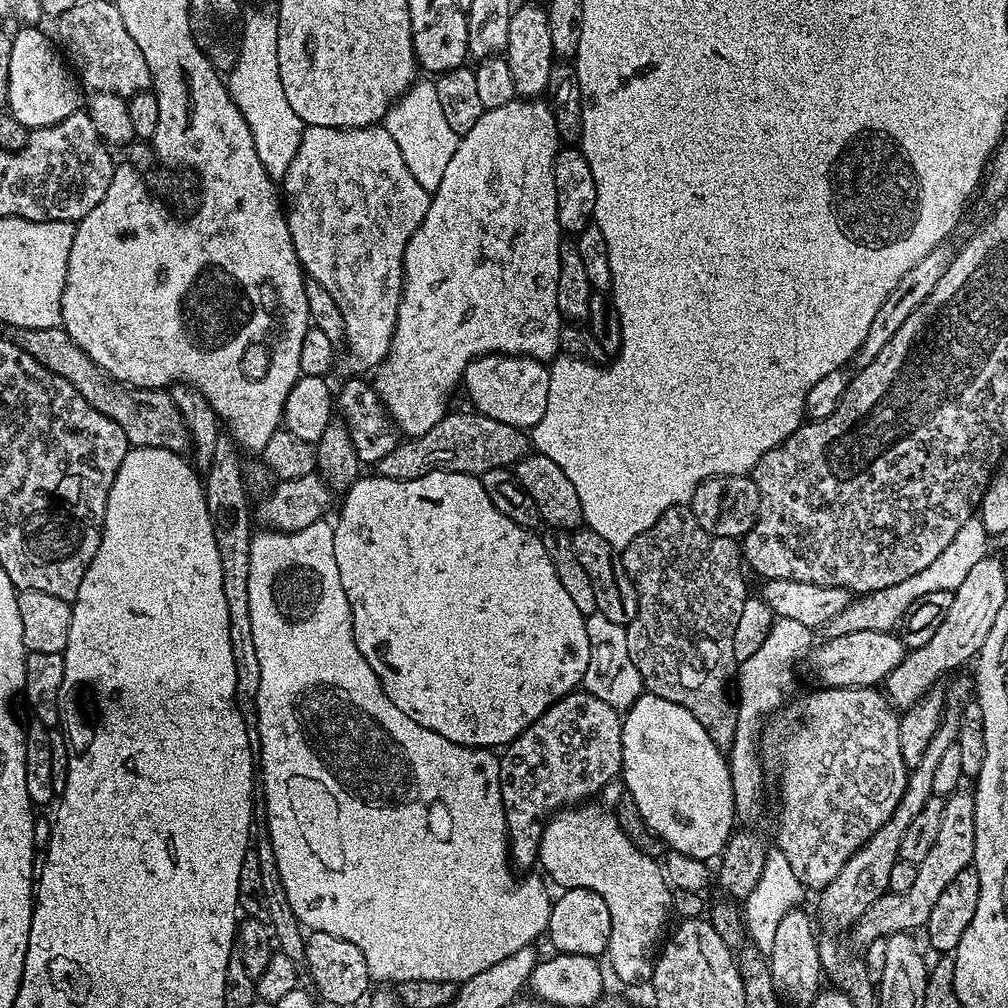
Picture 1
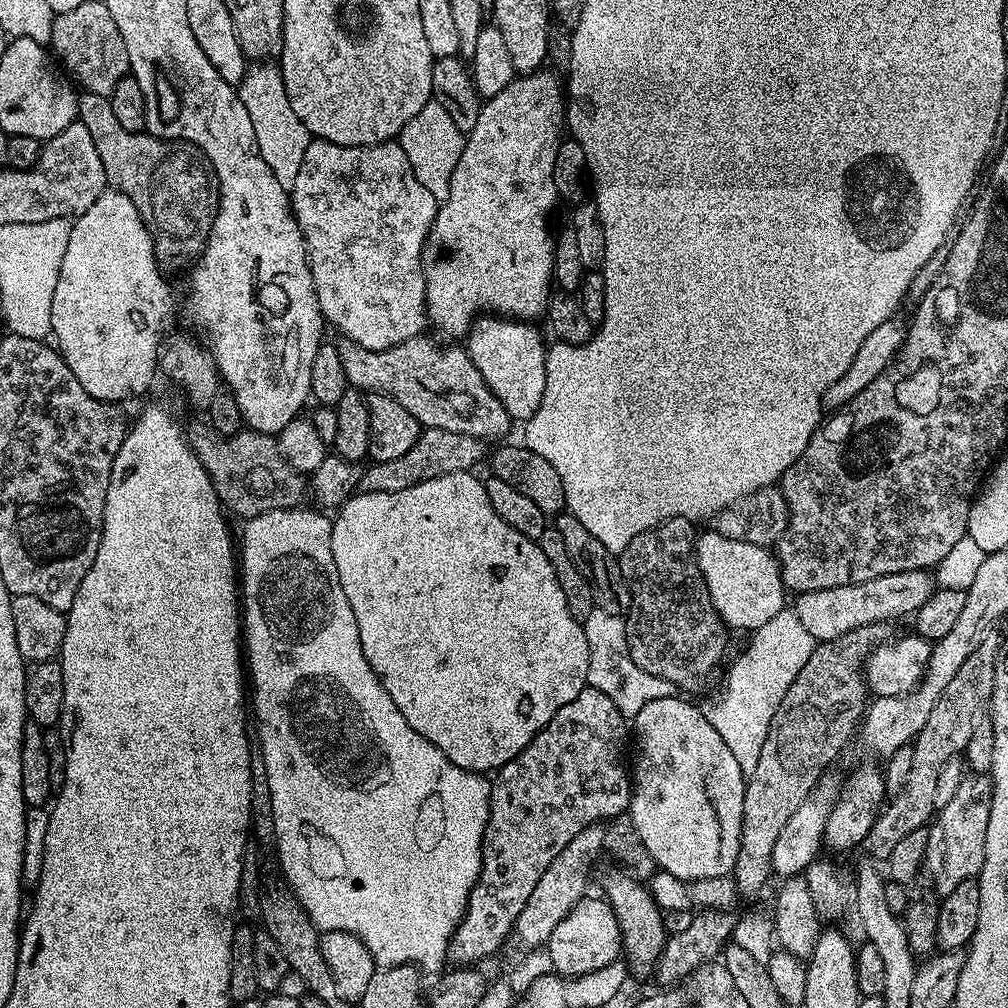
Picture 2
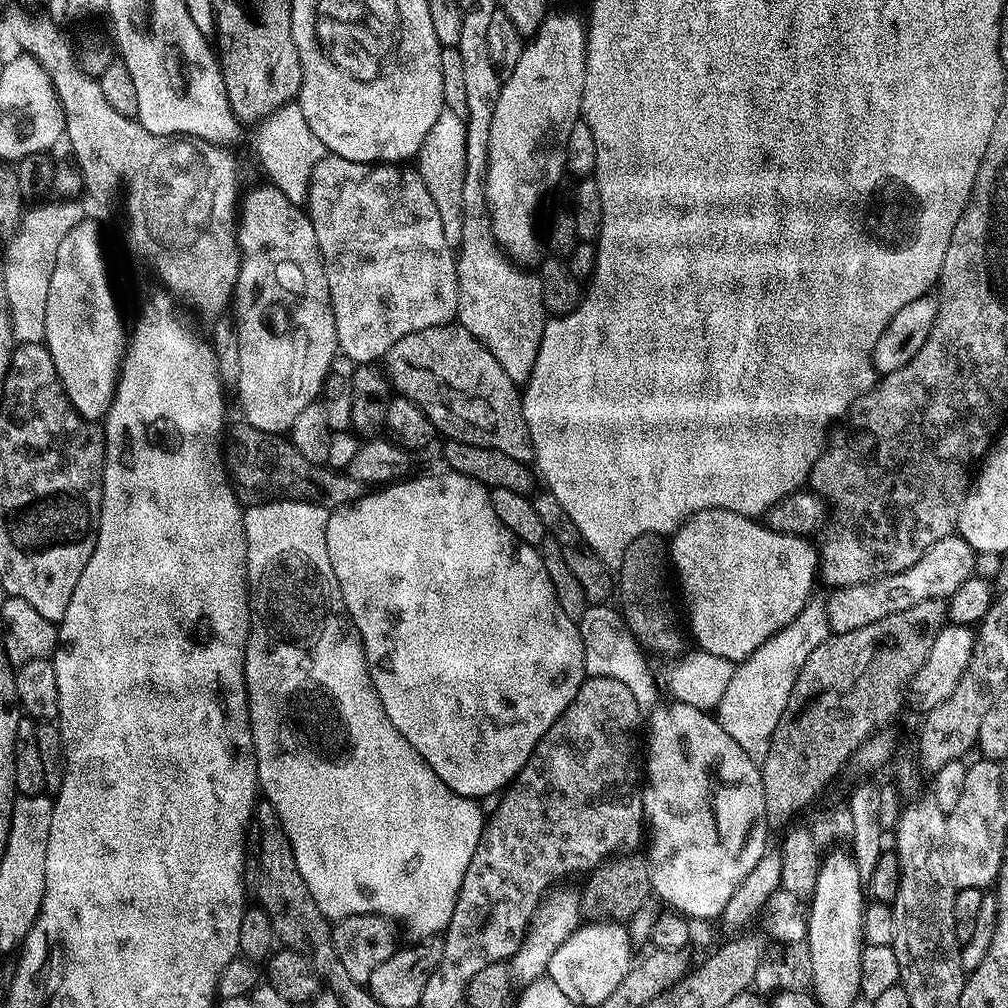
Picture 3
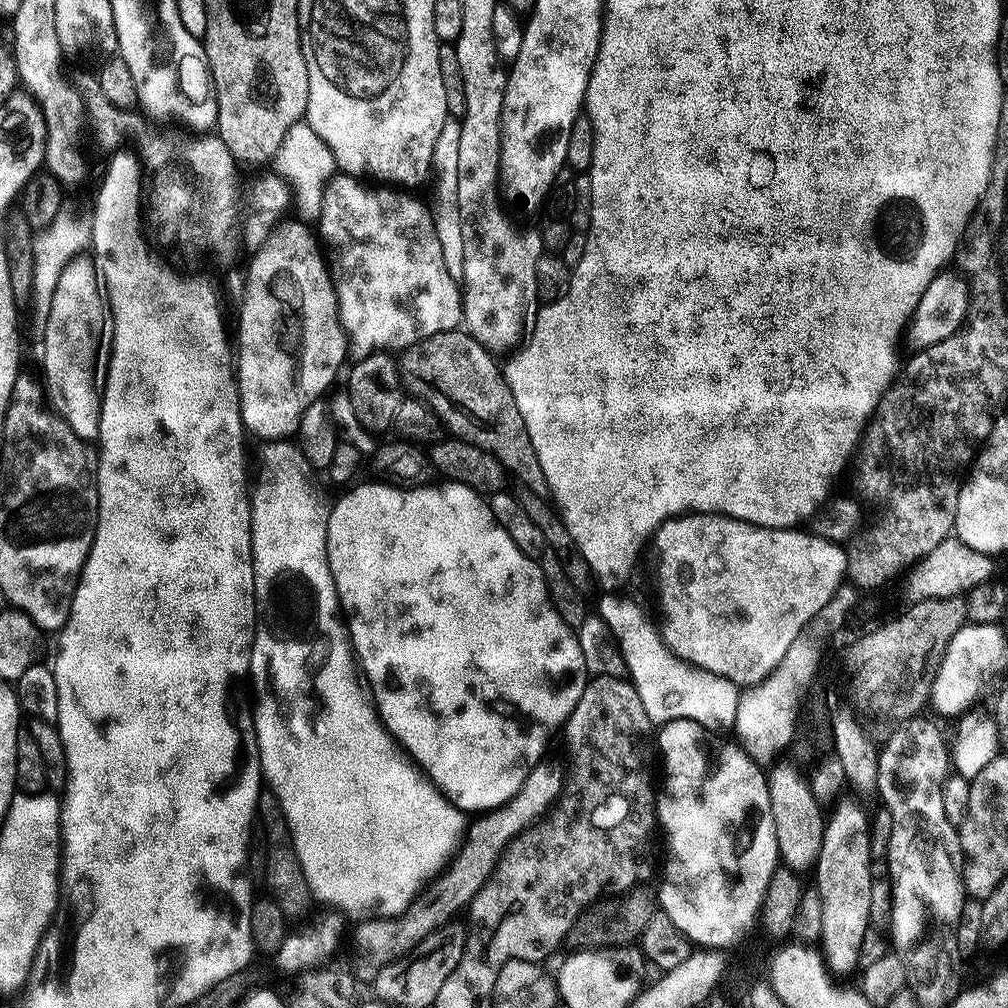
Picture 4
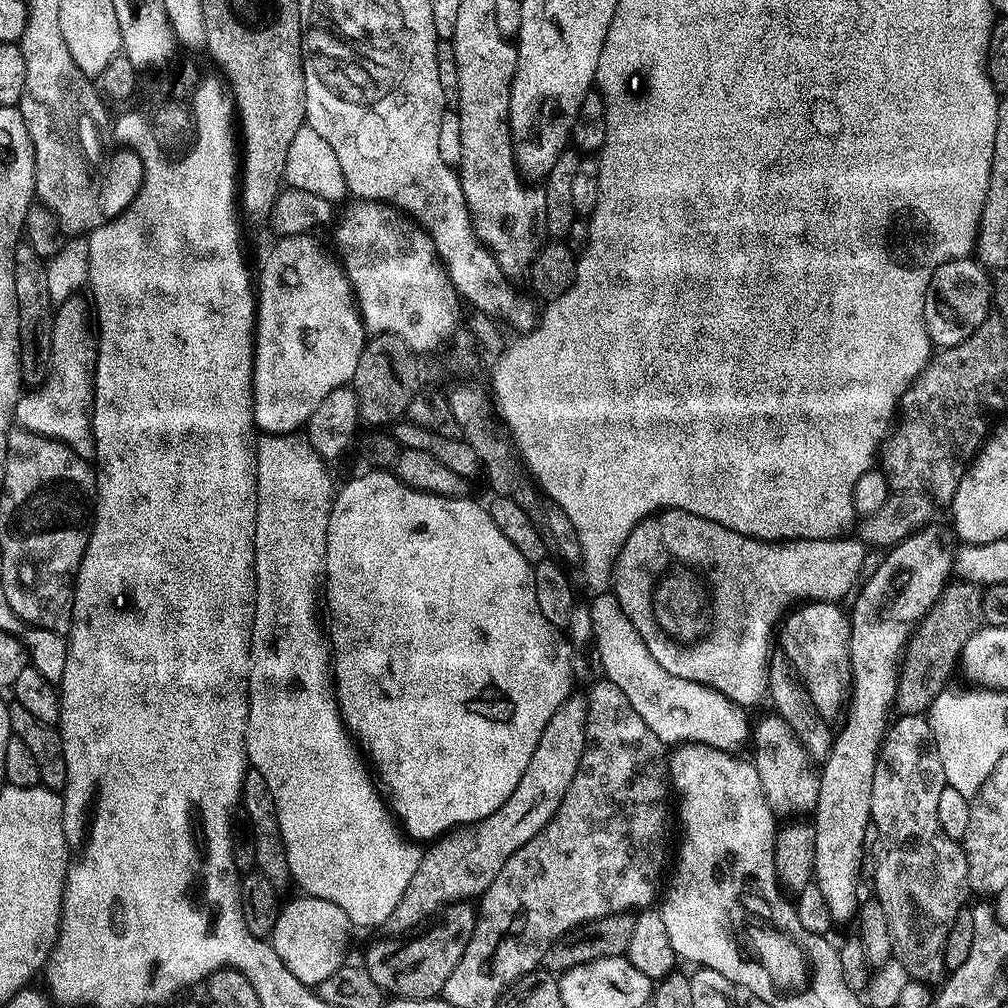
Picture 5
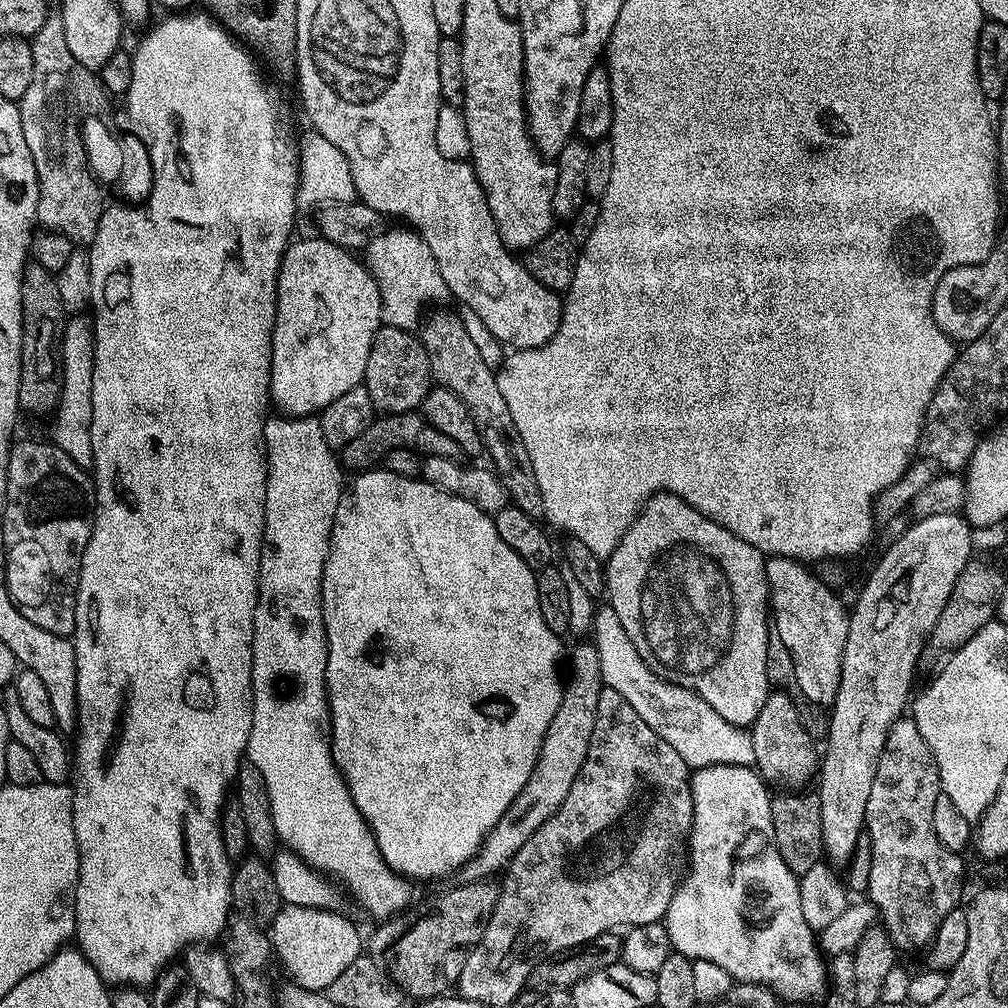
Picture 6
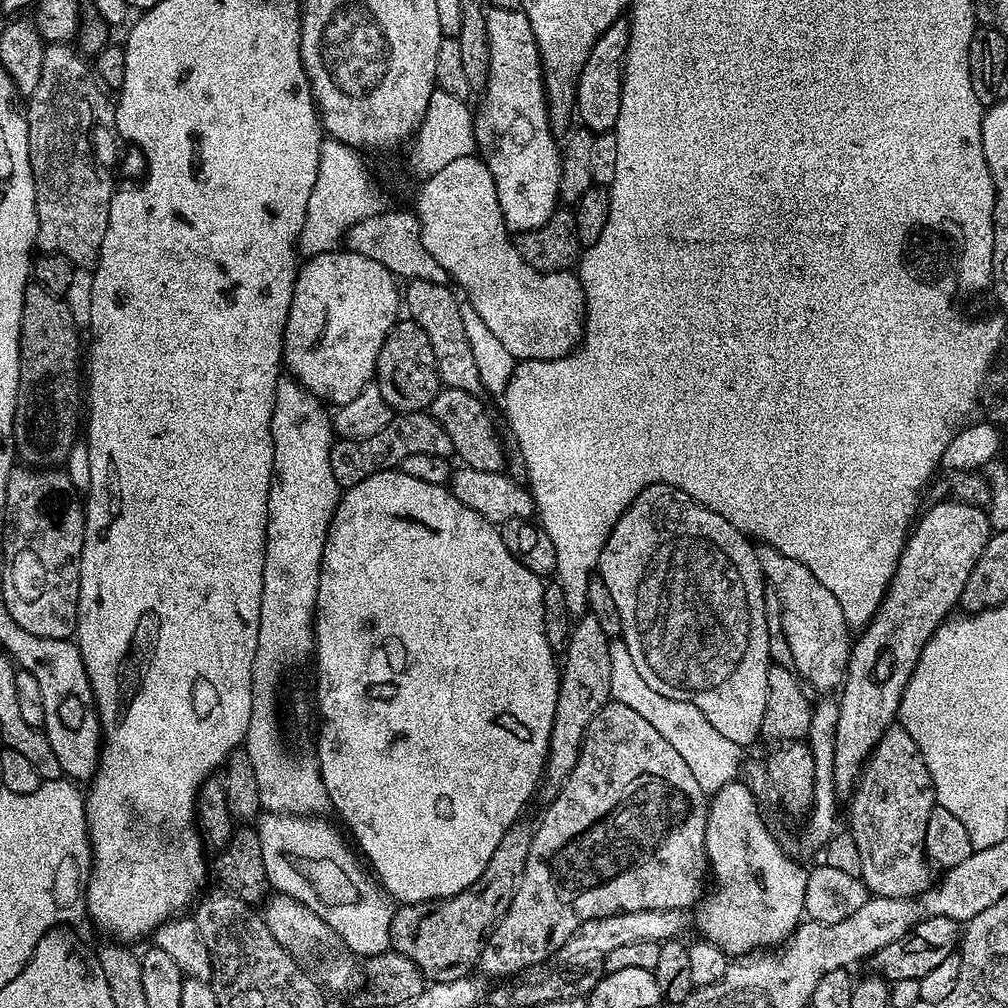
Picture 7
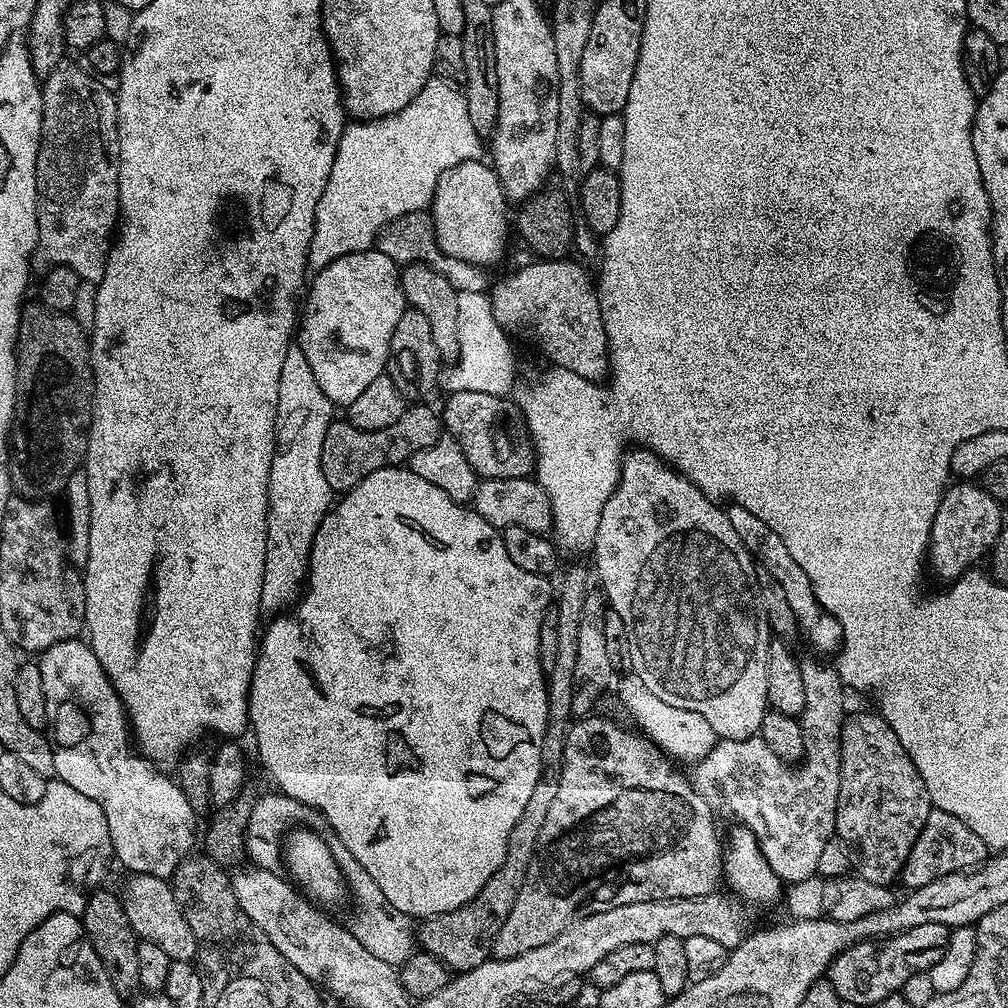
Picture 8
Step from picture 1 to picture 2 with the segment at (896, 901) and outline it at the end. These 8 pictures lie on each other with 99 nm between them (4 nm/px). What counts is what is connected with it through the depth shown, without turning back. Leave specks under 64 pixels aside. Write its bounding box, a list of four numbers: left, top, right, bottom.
[924,771,992,897]

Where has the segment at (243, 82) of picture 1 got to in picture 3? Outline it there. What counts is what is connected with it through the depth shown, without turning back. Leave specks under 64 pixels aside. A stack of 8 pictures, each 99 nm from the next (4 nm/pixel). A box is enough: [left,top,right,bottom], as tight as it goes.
[256,102,326,205]

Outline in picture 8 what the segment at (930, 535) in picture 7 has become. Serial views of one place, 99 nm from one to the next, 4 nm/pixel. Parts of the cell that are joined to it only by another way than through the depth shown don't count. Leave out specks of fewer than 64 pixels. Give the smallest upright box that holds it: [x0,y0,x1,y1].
[927,482,1006,582]

